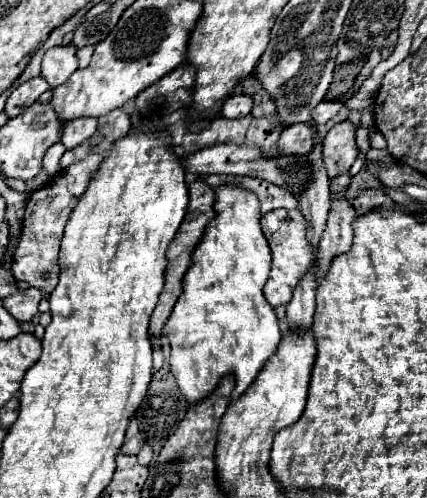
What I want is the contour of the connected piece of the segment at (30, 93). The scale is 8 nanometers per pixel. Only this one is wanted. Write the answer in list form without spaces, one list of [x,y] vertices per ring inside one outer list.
[[[40,76],[28,80],[28,82],[24,82],[24,84],[20,84],[20,86],[10,94],[4,112],[6,112],[10,118],[12,118],[12,116],[18,116],[24,108],[28,108],[30,104],[34,104],[34,102],[40,98],[40,94],[44,94],[48,88],[50,88],[50,86],[48,86]]]

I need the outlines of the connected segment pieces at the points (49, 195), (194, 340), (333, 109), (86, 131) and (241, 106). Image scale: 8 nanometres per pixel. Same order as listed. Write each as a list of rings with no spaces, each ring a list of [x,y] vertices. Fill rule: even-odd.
[[[88,154],[80,162],[64,168],[44,188],[30,194],[30,200],[26,204],[22,236],[20,236],[18,248],[14,252],[14,262],[12,262],[12,274],[18,282],[28,282],[30,286],[36,286],[38,290],[42,290],[44,296],[50,296],[50,292],[56,288],[58,274],[60,274],[58,248],[60,248],[64,224],[68,220],[68,214],[80,200],[80,196],[86,192],[90,178],[102,160],[104,160],[102,154]],[[42,272],[48,272],[48,278],[42,278]]]
[[[222,184],[220,188],[216,188],[214,212],[216,218],[206,226],[204,238],[196,244],[192,252],[192,264],[188,266],[182,280],[182,294],[164,326],[164,334],[170,338],[172,348],[172,374],[190,404],[206,398],[226,374],[234,374],[236,378],[232,400],[242,396],[280,342],[278,318],[262,294],[262,288],[268,280],[272,254],[260,228],[262,214],[256,194],[242,186]]]
[[[322,100],[314,110],[312,110],[312,120],[316,124],[326,124],[338,110],[340,110],[340,102],[330,102],[330,100]]]
[[[76,118],[72,122],[66,122],[64,132],[62,132],[62,144],[66,148],[74,148],[80,142],[88,140],[96,132],[98,120],[96,118]]]
[[[230,96],[224,100],[222,116],[224,118],[242,118],[248,116],[252,110],[252,98],[250,96]]]

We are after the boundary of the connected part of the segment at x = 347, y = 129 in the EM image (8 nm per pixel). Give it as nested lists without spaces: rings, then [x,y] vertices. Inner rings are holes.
[[[350,120],[336,124],[324,136],[322,152],[324,152],[324,164],[330,178],[350,170],[350,166],[354,164],[360,152],[356,146],[356,128],[350,124]]]

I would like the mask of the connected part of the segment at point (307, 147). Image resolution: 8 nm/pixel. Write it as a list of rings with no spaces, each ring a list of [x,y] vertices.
[[[294,124],[282,130],[282,138],[278,142],[280,154],[308,154],[314,148],[312,128],[308,124]]]

